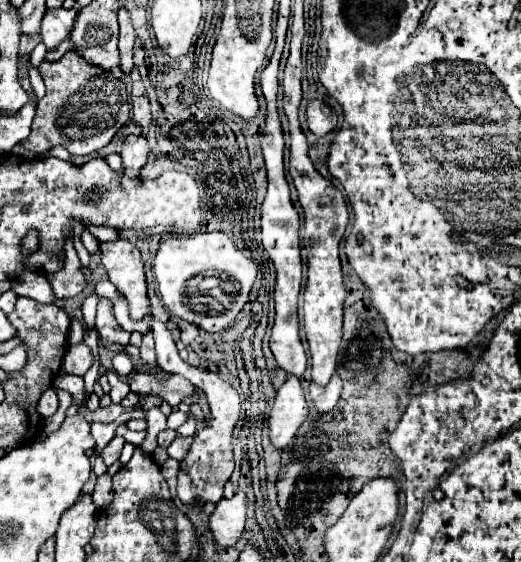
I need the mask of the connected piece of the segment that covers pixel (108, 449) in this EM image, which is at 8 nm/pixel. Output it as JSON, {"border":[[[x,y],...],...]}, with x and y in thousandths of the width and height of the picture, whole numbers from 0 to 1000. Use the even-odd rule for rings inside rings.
{"border":[[[221,774],[221,778],[202,792],[202,799],[194,802],[194,813],[198,813],[198,820],[202,820],[202,827],[205,827],[205,831],[209,831],[209,827],[217,827],[217,824],[228,817],[236,792],[240,792],[240,781],[236,781],[236,778],[228,778],[228,774]]]}

